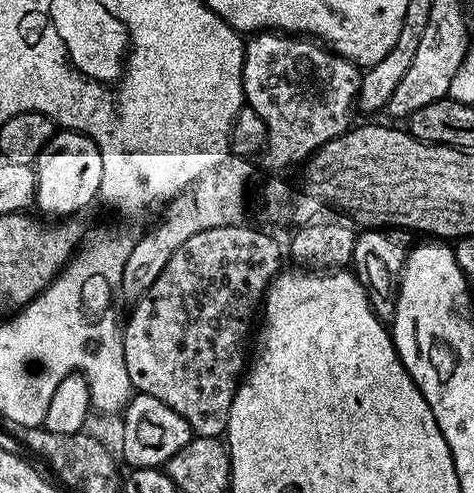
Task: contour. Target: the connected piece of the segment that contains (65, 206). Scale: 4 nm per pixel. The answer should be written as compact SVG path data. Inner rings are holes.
M68 129L55 133L39 152L33 168L34 206L39 215L62 220L77 215L74 214L77 210L84 209L90 201L98 198L100 180L104 176L104 160L100 160L100 148L96 148L86 134Z

